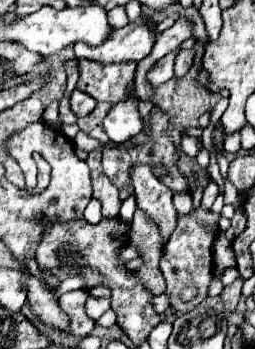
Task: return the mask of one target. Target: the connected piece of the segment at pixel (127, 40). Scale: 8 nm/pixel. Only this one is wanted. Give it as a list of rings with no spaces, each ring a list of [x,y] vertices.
[[[137,21],[115,29],[115,33],[111,33],[111,37],[107,37],[107,41],[99,47],[87,47],[83,41],[75,43],[75,55],[77,59],[91,59],[99,63],[137,63],[151,53],[155,39],[155,31],[145,21]]]

